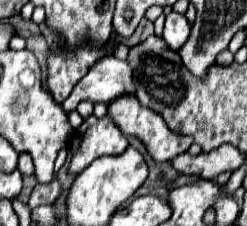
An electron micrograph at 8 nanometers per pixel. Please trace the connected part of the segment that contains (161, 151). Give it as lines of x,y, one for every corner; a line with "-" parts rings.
123,94
119,98
115,98
115,102
107,104
107,116
117,124
117,128
127,134
127,136
137,136
139,140
143,140
143,144
147,146
149,154
157,160
157,162
165,162
165,160
173,160
175,156
187,152
187,148
193,144
191,136
179,136
173,134
167,126
161,114
155,114
153,110
143,108
143,104
137,100
135,94

